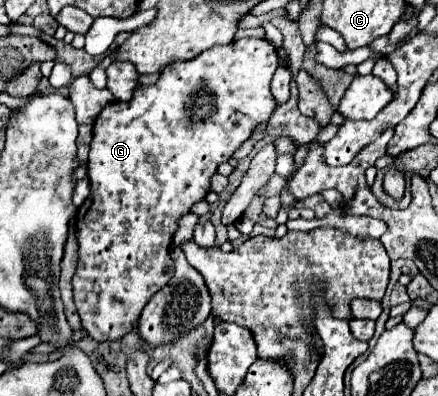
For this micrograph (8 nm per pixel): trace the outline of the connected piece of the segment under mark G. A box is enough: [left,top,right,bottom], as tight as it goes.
[73,38,279,342]

